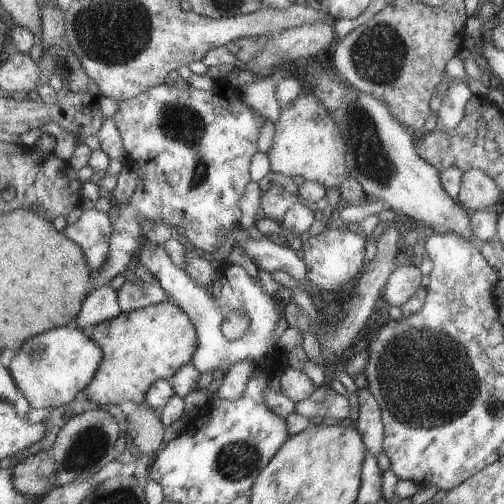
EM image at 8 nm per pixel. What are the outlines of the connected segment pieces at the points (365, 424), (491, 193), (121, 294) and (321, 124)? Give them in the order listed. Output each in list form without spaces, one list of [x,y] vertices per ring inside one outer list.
[[[357,389],[355,394],[359,405],[359,408],[357,408],[359,416],[357,416],[353,428],[361,436],[365,451],[376,456],[382,452],[381,444],[383,441],[383,424],[380,420],[380,409],[368,389]]]
[[[478,169],[462,172],[455,202],[467,212],[486,209],[499,200],[501,192],[489,176]]]
[[[155,276],[153,278],[152,282],[142,282],[138,279],[136,282],[123,283],[116,292],[120,313],[143,309],[166,299]]]
[[[299,94],[280,110],[277,123],[272,126],[274,136],[266,153],[270,171],[291,178],[301,176],[304,181],[319,182],[326,189],[337,189],[341,185],[347,177],[344,168],[345,144],[340,138],[338,127],[312,95]]]

